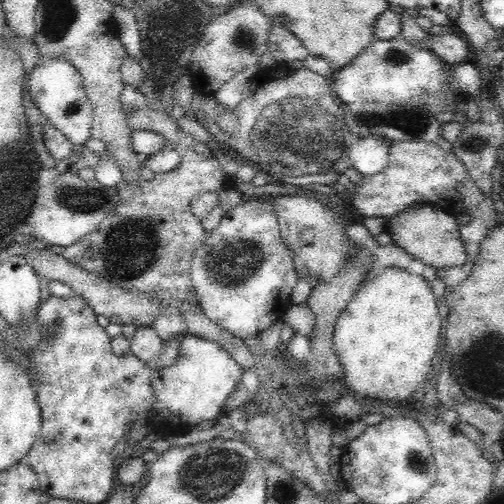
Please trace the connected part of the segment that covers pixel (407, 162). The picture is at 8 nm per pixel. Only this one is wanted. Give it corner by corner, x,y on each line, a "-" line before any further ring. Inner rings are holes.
422,139
396,140
389,142
388,166
382,172
372,176
363,176
362,184
356,185
350,195
351,202
364,217
390,218
397,212
414,205
430,204
444,209
444,211
458,216
466,213
472,218
472,225
462,227
462,237
467,245
468,264
452,266
445,270
445,297
454,292
472,273
475,255
478,253
479,243
484,240
496,222
496,207
492,198
486,196
469,177
464,163
457,158
453,151
442,148
435,142

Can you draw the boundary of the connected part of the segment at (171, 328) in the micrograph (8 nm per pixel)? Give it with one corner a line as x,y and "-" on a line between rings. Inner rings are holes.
192,152
192,158
184,158
180,164
170,172
155,174
152,180
144,179
126,182
122,179
115,186
120,197
120,204
116,210
108,214
92,232
82,236
80,240
70,246
64,247
63,257
69,262
75,262
86,271
107,279
127,290
140,291
150,299
158,299
166,309
153,320
152,329
156,330
162,341
168,341
182,332
187,331
182,310
183,303
195,302
194,286
191,280
191,265
194,252
204,240
204,229
201,219
191,211
191,200
200,192
215,192
220,194
227,187
232,186
231,178
222,171
218,161
210,153

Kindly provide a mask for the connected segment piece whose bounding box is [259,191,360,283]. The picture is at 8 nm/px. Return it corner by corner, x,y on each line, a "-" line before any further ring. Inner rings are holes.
299,191
293,195
263,196
259,199
270,201
278,219
281,238
292,253
295,270
300,279
314,277
314,283
328,283
352,255
360,249
347,239
346,218
342,215
342,209
336,210
326,206
313,196
306,196

